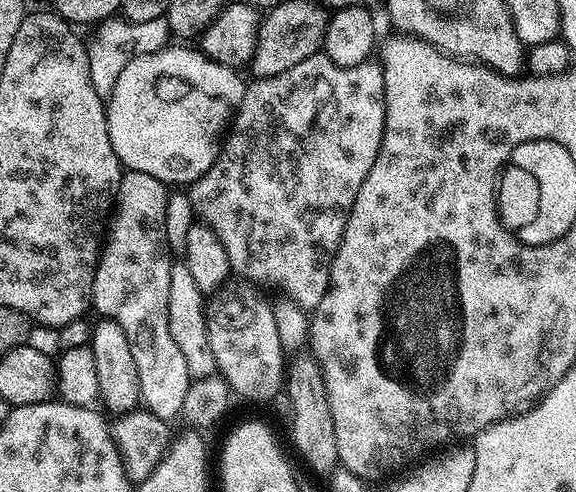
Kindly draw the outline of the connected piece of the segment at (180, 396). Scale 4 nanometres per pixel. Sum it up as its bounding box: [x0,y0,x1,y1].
[92,170,191,422]

